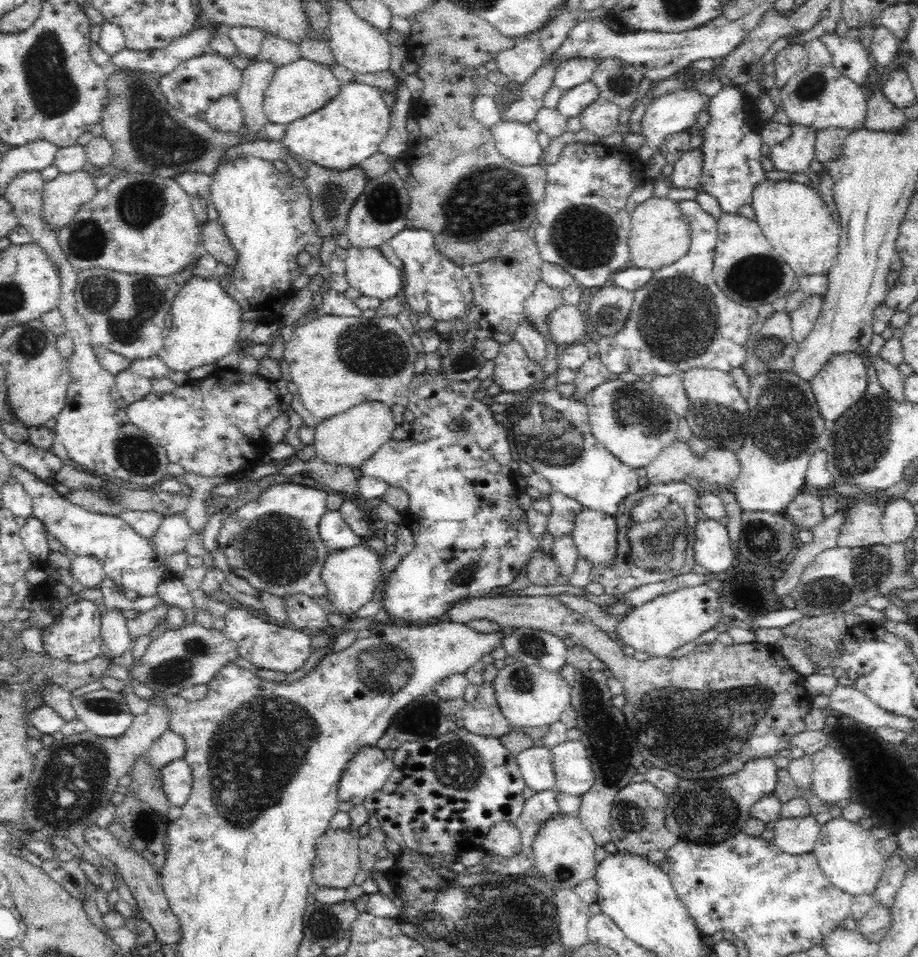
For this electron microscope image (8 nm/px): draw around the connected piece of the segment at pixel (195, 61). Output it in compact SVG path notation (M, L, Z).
M204 52L200 56L182 62L169 74L158 76L158 85L172 107L180 109L188 116L204 121L205 112L212 102L222 96L237 94L237 90L242 84L242 72L228 58Z

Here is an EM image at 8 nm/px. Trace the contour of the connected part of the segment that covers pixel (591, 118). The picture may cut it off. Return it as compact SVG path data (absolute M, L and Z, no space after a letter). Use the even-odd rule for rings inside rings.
M598 97L592 104L588 105L580 114L583 128L593 132L596 136L610 136L616 132L619 125L618 114L621 108L609 100Z

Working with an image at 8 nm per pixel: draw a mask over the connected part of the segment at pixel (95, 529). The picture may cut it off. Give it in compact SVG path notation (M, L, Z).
M13 466L13 475L30 495L33 504L33 515L39 518L50 534L74 553L74 556L95 556L101 563L110 580L121 589L134 590L140 596L156 596L160 582L169 576L166 560L174 554L185 552L193 530L188 525L184 512L164 516L154 540L137 534L126 521L118 515L90 512L72 504L54 487L38 479L20 466Z

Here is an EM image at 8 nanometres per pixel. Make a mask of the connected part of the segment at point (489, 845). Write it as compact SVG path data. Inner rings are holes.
M514 822L494 824L483 839L483 848L504 857L516 856L522 850L521 832Z

